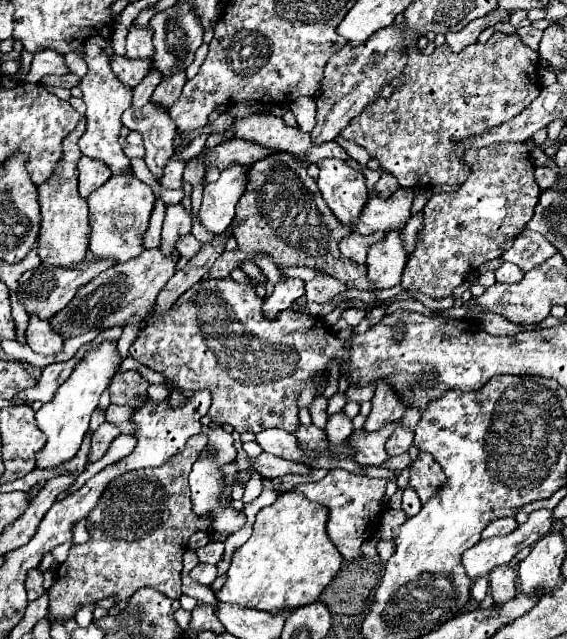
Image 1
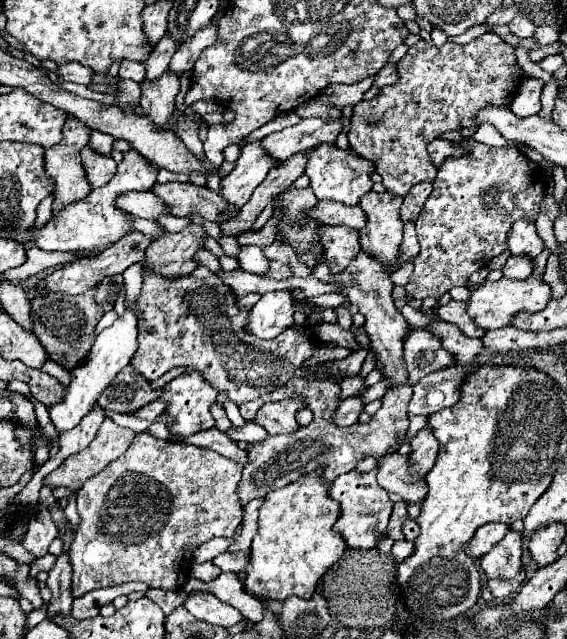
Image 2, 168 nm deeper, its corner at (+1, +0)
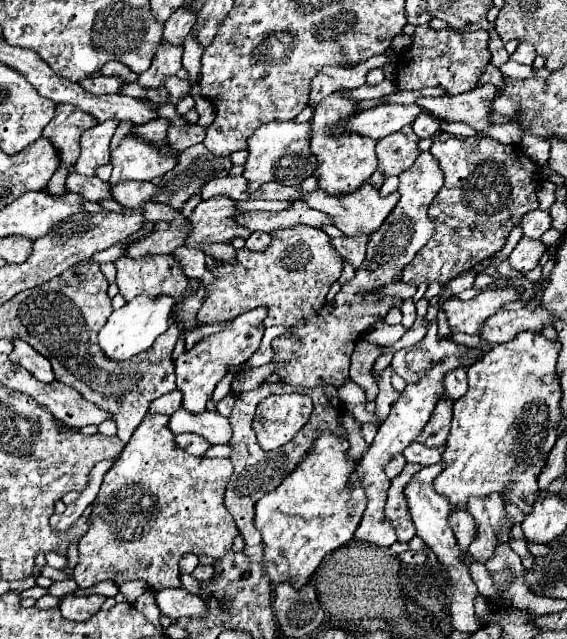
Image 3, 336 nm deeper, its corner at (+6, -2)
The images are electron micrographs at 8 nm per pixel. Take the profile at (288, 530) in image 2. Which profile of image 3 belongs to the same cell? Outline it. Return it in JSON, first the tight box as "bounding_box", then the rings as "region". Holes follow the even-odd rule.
{"bounding_box":[255,432,367,588],"region":[[[321,432],[305,460],[255,508],[255,526],[265,544],[265,570],[273,584],[291,580],[293,588],[303,588],[325,554],[353,540],[363,518],[367,498],[357,482],[349,482],[357,470],[355,458],[347,458],[349,442],[333,432]]]}

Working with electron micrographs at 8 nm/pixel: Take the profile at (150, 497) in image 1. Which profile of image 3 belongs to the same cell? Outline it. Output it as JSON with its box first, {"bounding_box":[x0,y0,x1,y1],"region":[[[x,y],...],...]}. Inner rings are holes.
{"bounding_box":[73,414,239,592],"region":[[[147,414],[141,426],[119,454],[115,466],[105,474],[101,490],[93,502],[91,528],[79,540],[79,566],[73,570],[73,580],[79,588],[91,588],[107,578],[117,578],[117,584],[129,580],[143,580],[153,592],[165,588],[183,588],[179,576],[179,560],[183,554],[223,556],[239,532],[233,516],[223,504],[225,486],[233,474],[229,458],[195,458],[185,454],[177,444],[173,432],[163,426],[163,414]]]}

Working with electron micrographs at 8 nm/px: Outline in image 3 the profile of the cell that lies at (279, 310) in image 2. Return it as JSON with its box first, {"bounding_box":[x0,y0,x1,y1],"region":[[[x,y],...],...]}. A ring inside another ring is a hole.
{"bounding_box":[175,308,265,414],"region":[[[265,308],[249,310],[241,316],[237,316],[227,328],[223,328],[217,334],[211,334],[197,342],[191,350],[183,352],[175,358],[175,374],[177,374],[177,386],[183,392],[183,408],[201,414],[205,412],[205,404],[211,398],[217,382],[231,370],[231,366],[241,366],[245,360],[259,348],[263,338],[263,322]]]}

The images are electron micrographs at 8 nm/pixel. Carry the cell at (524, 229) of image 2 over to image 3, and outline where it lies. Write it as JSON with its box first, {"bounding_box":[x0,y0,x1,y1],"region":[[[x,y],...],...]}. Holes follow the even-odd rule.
{"bounding_box":[521,210,551,240],"region":[[[533,210],[523,216],[521,226],[523,226],[523,234],[527,238],[537,240],[543,236],[543,232],[547,232],[551,228],[551,216],[547,210]]]}

